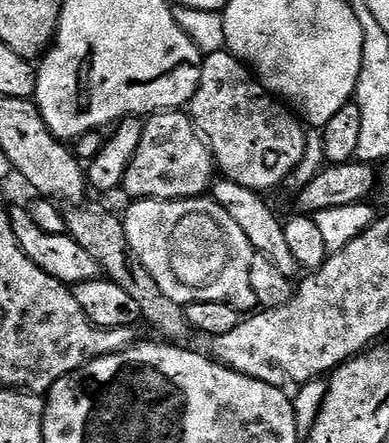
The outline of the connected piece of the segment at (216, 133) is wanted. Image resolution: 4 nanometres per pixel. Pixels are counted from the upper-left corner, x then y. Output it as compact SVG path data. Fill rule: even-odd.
M227 50L205 55L202 78L190 105L190 115L201 136L208 141L219 171L235 184L245 184L247 188L255 188L261 194L267 193L267 188L278 187L304 160L308 140L304 137L305 125L298 119L297 113L287 103L273 96L260 83L249 65L236 59Z

